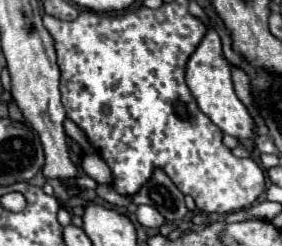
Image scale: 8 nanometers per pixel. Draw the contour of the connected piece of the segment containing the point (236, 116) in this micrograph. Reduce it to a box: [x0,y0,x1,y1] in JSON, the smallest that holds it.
[187,27,255,153]

